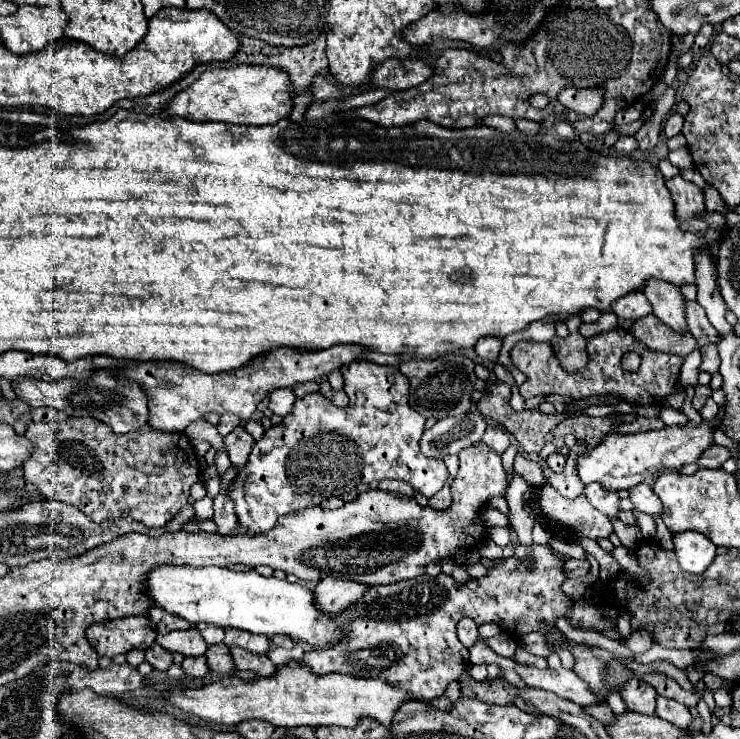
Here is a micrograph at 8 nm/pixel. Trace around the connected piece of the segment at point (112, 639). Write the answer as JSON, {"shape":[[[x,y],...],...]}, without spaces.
{"shape":[[[121,617],[87,627],[87,641],[99,657],[125,655],[131,649],[147,649],[155,641],[155,627],[147,617]]]}

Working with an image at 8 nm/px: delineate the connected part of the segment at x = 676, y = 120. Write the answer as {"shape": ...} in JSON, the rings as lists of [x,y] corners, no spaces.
{"shape":[[[677,113],[669,115],[669,119],[667,119],[665,125],[663,125],[663,135],[665,135],[667,139],[671,139],[671,137],[675,137],[677,133],[681,133],[683,121],[685,121],[685,119],[683,119],[681,115],[677,115]]]}

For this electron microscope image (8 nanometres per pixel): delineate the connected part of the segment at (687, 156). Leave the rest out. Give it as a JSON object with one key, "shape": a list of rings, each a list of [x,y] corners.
{"shape":[[[679,149],[679,151],[669,151],[669,161],[679,167],[679,169],[687,169],[687,167],[693,167],[693,159],[691,159],[691,153],[689,149]]]}

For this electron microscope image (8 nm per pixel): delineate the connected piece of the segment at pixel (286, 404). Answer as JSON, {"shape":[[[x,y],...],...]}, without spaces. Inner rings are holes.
{"shape":[[[287,387],[273,389],[273,391],[269,391],[267,397],[269,397],[269,409],[277,415],[287,415],[295,403],[295,395]]]}

